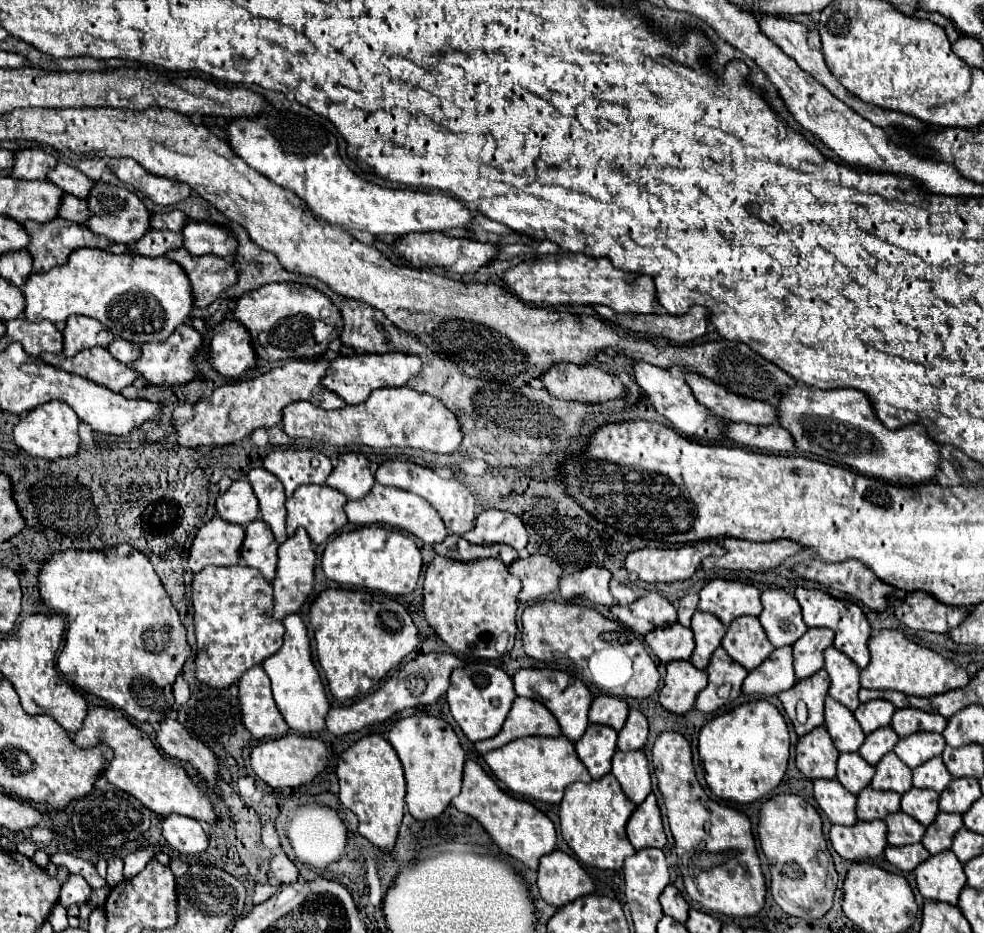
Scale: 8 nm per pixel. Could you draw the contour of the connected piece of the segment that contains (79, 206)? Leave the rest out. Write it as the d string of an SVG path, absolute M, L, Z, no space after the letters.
M63 195L63 201L61 201L61 209L59 209L59 217L63 219L69 219L73 223L81 223L85 225L87 219L91 219L91 209L87 207L85 199L79 199L75 195Z

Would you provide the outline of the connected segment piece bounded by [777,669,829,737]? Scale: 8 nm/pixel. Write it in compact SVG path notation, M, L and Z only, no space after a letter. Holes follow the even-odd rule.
M819 669L815 675L797 681L791 689L787 689L787 691L777 695L779 701L783 703L785 713L789 715L789 719L791 719L791 723L795 727L795 733L799 737L809 733L813 727L823 725L823 701L825 701L825 695L827 695L827 687L829 687L827 671ZM797 701L805 701L807 703L809 717L807 717L805 725L797 723L797 719L795 719L795 703Z

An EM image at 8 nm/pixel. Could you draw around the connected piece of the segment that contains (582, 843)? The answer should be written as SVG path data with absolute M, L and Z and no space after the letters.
M607 773L599 781L573 783L565 789L565 797L559 805L563 839L583 863L597 869L621 869L623 859L635 853L625 835L625 825L633 811L635 803L627 799L621 785L611 773Z

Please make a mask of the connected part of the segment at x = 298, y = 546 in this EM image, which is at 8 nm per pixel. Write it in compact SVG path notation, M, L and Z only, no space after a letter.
M297 529L293 537L289 537L285 543L279 545L279 563L277 563L277 575L273 579L273 589L275 589L275 609L273 617L275 619L285 619L291 613L297 613L305 599L309 597L313 589L313 573L315 569L315 551L311 547L311 539L307 531Z

